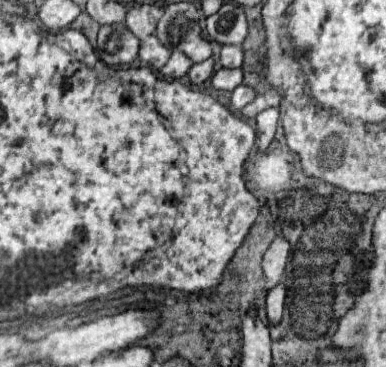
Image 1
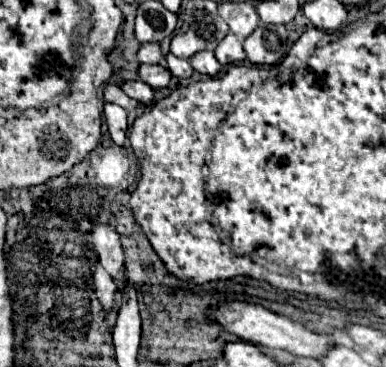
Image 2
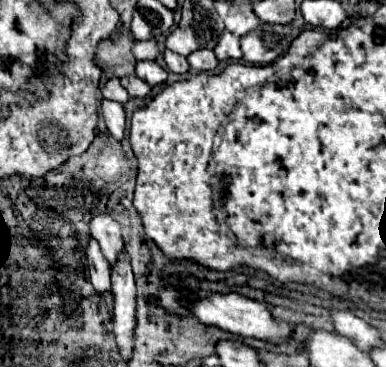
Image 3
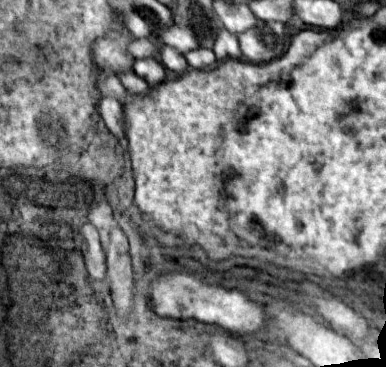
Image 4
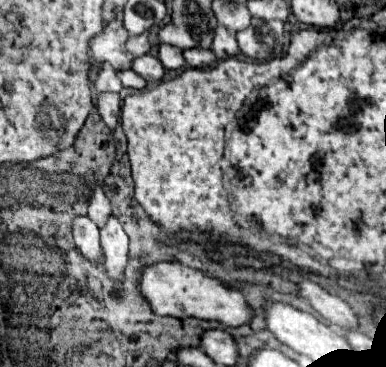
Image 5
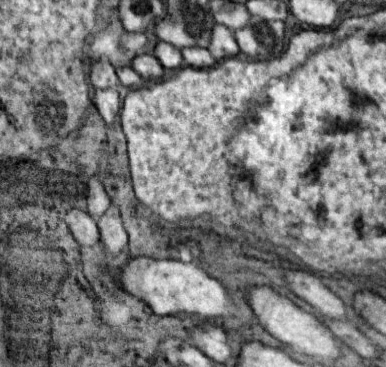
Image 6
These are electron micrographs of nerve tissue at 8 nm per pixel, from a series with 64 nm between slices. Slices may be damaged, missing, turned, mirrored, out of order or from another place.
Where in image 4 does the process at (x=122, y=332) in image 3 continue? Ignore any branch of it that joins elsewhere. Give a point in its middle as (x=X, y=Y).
(x=119, y=258)

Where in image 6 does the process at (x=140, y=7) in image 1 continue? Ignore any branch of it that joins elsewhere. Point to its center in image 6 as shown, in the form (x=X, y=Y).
(x=232, y=13)

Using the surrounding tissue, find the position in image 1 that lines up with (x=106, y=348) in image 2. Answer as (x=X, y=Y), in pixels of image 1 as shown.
(x=279, y=348)

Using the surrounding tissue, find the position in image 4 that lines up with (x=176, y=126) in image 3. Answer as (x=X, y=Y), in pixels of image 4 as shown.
(x=176, y=126)

